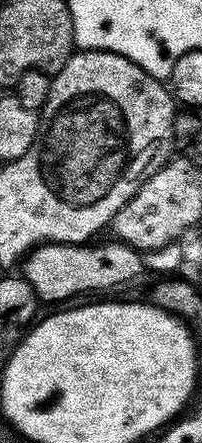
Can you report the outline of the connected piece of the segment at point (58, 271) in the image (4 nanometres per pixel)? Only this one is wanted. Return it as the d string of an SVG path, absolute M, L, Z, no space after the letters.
M109 239L105 245L92 245L96 243L81 243L78 245L61 245L59 243L45 243L43 245L36 246L35 249L32 250L31 253L27 254L23 258L22 266L24 265L24 269L22 269L22 275L26 278L26 280L30 283L30 287L34 287L34 291L36 292L37 298L41 302L44 301L64 301L60 303L68 303L71 297L76 297L79 293L88 293L91 289L112 289L115 285L124 285L127 281L132 281L135 279L136 276L139 275L140 272L145 272L144 266L144 258L141 256L137 250L133 249L132 246L123 244L115 239Z

